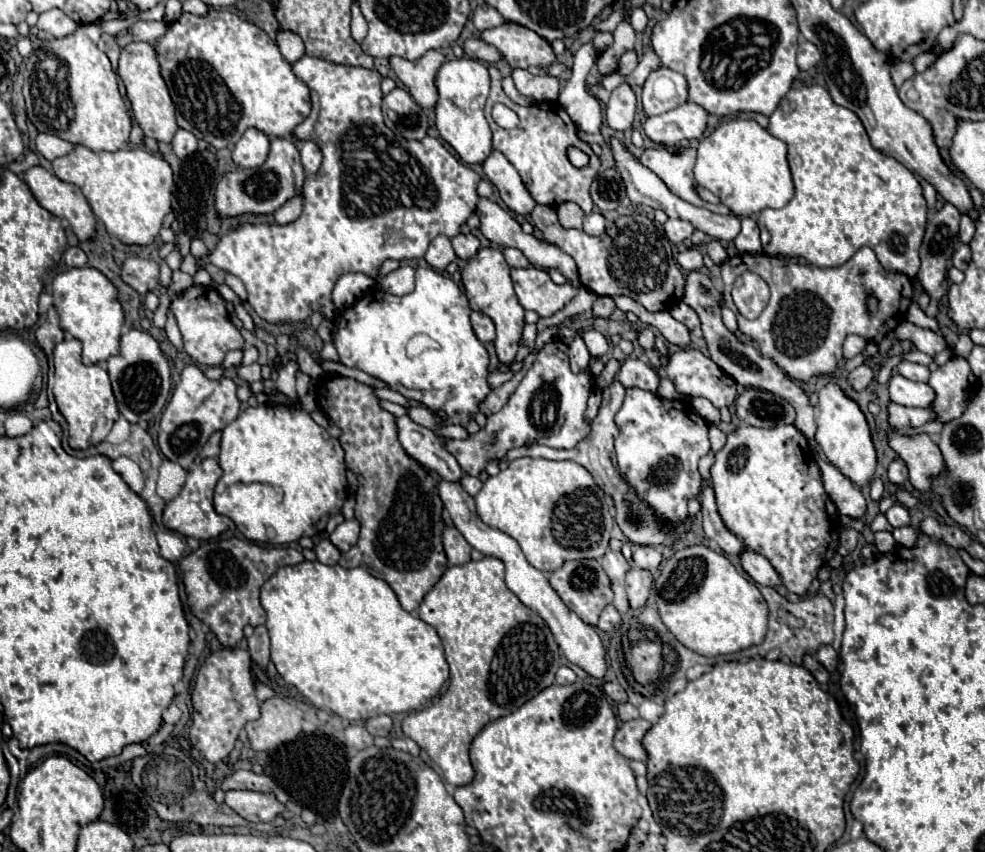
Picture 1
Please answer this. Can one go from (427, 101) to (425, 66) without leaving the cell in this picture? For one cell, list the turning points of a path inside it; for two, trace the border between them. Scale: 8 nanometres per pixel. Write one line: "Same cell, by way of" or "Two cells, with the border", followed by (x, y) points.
Same cell, by way of (420, 82)

